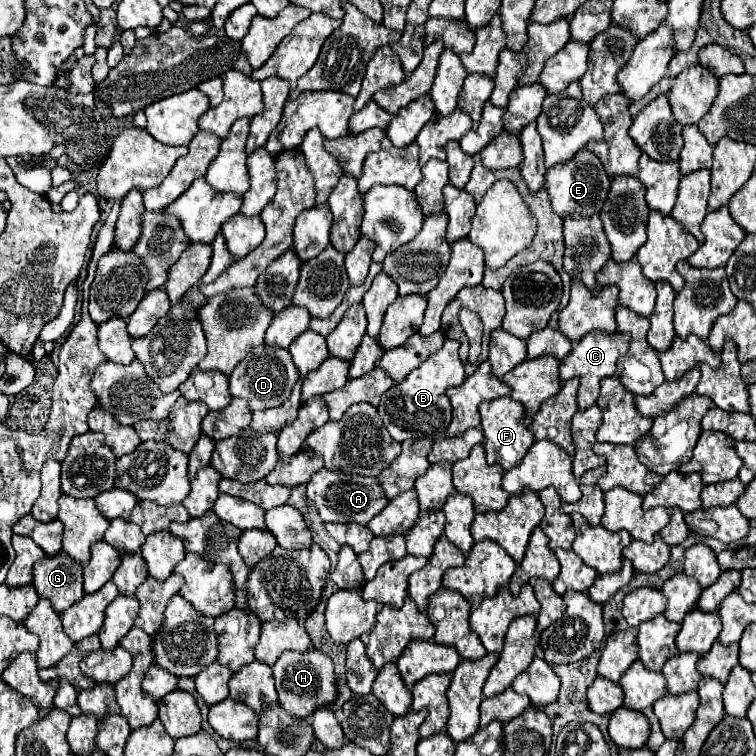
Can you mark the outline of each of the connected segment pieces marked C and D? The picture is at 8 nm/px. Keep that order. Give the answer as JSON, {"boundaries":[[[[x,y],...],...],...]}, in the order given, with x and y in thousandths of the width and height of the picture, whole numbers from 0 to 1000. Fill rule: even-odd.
{"boundaries":[[[[786,438],[786,440],[778,440],[772,443],[762,456],[759,462],[754,464],[754,470],[743,478],[741,483],[741,499],[743,504],[751,504],[757,499],[765,499],[767,501],[767,515],[765,515],[765,541],[772,544],[778,538],[783,538],[791,528],[791,520],[794,520],[794,504],[799,499],[807,499],[815,493],[815,480],[817,480],[817,472],[823,472],[828,464],[831,464],[831,443],[828,440],[802,440],[802,438]]],[[[344,456],[344,459],[336,459],[333,464],[328,464],[323,478],[317,478],[312,483],[312,488],[307,491],[307,496],[304,496],[304,522],[325,528],[333,544],[357,541],[357,538],[373,536],[381,528],[392,504],[394,504],[394,491],[389,485],[384,464],[378,464],[373,459]]]]}

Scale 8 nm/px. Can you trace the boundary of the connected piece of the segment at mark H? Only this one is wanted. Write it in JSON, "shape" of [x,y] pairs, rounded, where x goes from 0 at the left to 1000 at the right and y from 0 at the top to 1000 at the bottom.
{"shape":[[[407,858],[402,864],[376,861],[370,872],[362,877],[365,914],[368,930],[389,948],[407,948],[421,935],[434,935],[444,925],[444,898],[442,898],[442,877],[434,866],[421,858]]]}

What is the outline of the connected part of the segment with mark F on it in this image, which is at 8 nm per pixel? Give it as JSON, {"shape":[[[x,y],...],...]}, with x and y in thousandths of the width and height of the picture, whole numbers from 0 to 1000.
{"shape":[[[659,525],[653,530],[635,533],[635,549],[646,612],[661,612],[667,623],[683,618],[706,586],[706,573],[701,570],[701,554],[693,549],[693,536],[677,525]]]}

